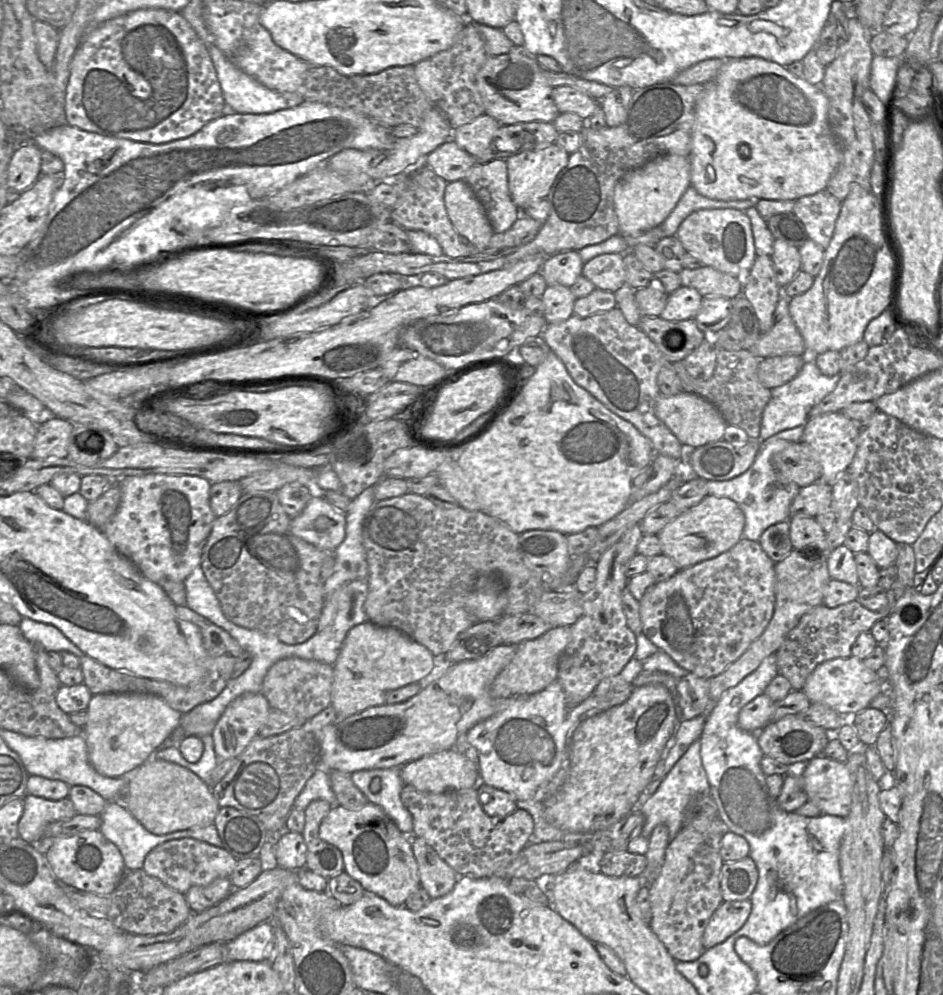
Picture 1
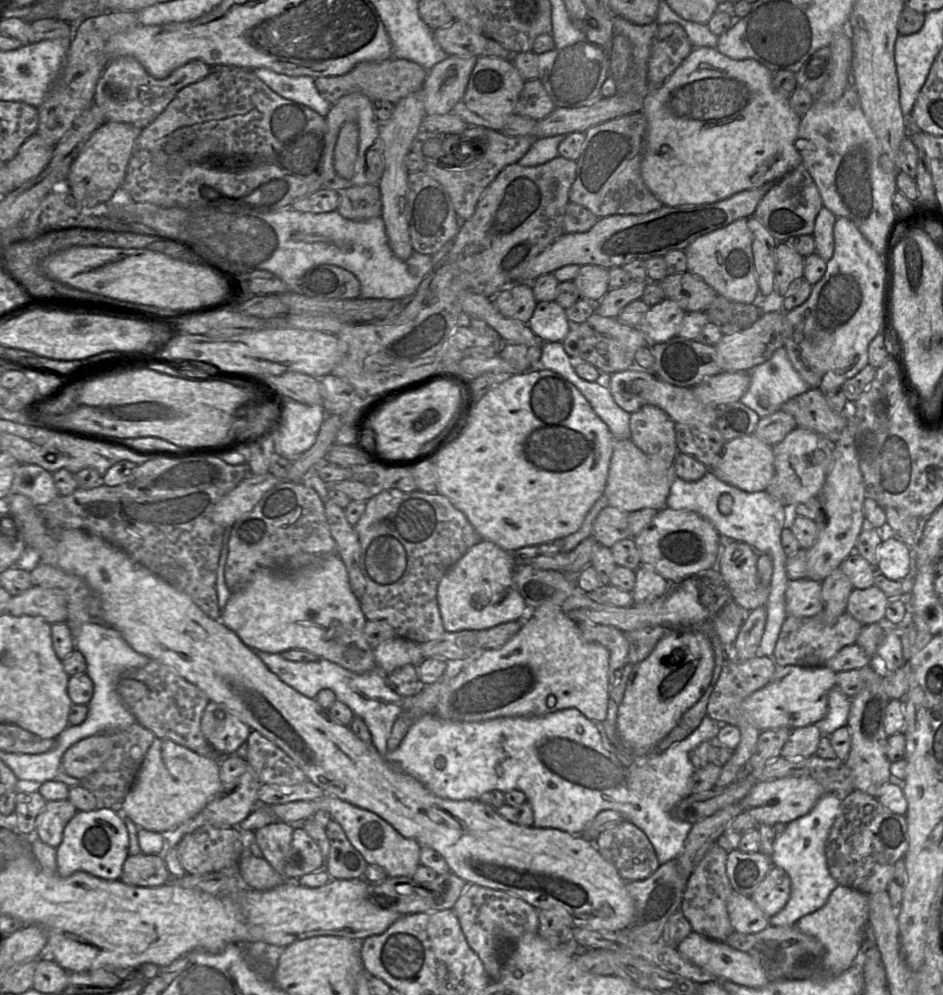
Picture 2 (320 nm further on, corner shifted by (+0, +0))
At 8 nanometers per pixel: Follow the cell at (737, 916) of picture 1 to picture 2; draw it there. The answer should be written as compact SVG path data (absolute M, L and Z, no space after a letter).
M772 865L750 898L765 915L772 917L786 905L790 886L789 875L782 868Z

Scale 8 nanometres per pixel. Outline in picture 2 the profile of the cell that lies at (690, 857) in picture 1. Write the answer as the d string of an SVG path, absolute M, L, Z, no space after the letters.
M732 890L727 899L727 912L735 932L752 934L770 926L770 917L755 904L750 896Z

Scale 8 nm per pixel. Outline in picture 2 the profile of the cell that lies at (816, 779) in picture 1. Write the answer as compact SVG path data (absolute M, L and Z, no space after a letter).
M808 776L784 777L770 781L758 781L739 802L742 811L747 811L759 825L773 826L788 823L808 812L827 791L815 779Z

